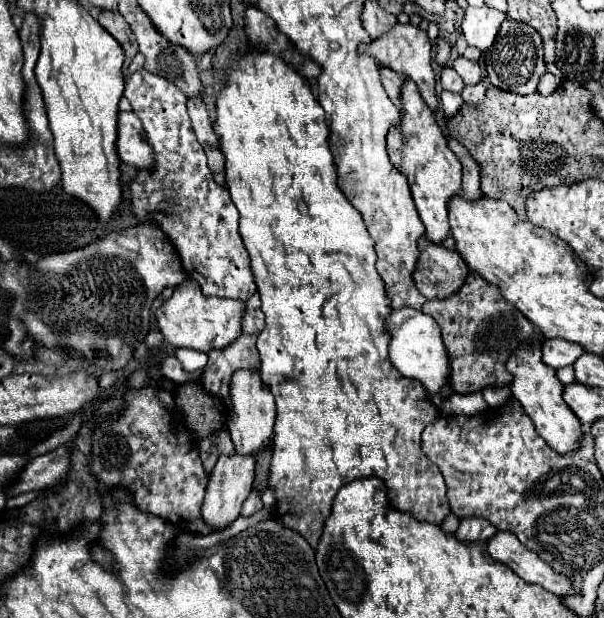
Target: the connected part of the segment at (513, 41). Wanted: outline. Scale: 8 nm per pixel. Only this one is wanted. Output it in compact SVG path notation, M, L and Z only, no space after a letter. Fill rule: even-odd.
M506 18L498 30L498 38L494 40L494 46L490 46L488 52L484 52L484 64L492 86L520 96L534 94L538 80L542 78L542 74L546 74L542 36L532 26Z

